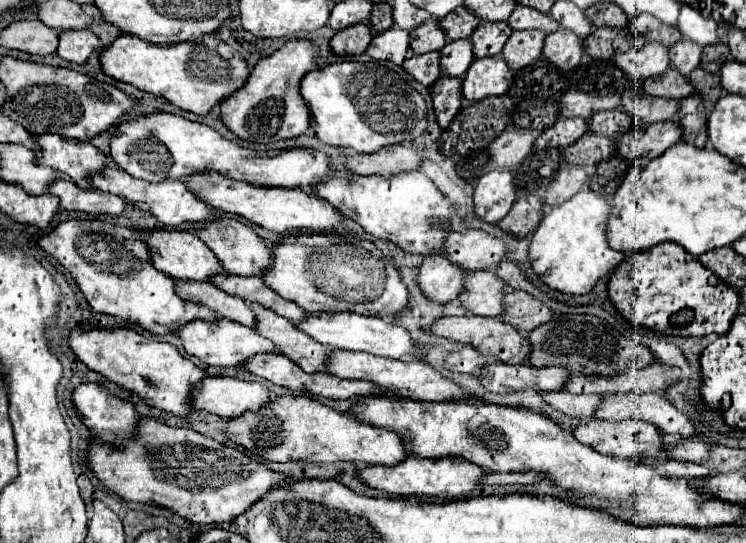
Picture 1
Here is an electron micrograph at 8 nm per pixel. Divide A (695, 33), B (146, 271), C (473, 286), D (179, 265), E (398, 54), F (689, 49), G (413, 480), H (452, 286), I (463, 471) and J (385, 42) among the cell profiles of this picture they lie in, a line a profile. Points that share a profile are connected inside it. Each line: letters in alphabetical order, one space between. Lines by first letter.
A
B
C
D
E J
F
G I
H

